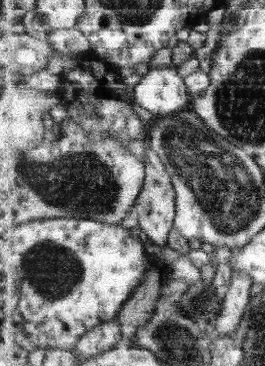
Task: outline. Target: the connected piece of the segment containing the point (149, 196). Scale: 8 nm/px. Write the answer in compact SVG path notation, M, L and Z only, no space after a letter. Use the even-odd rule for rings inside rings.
M145 144L145 146L145 183L143 184L143 190L140 192L140 195L136 200L135 211L138 215L138 225L142 230L143 238L150 239L152 242L164 248L165 246L169 246L168 240L172 228L175 225L175 203L177 198L176 189L172 183L172 175L170 175L168 167L164 165L164 161L158 155L158 152L148 147L148 144Z

